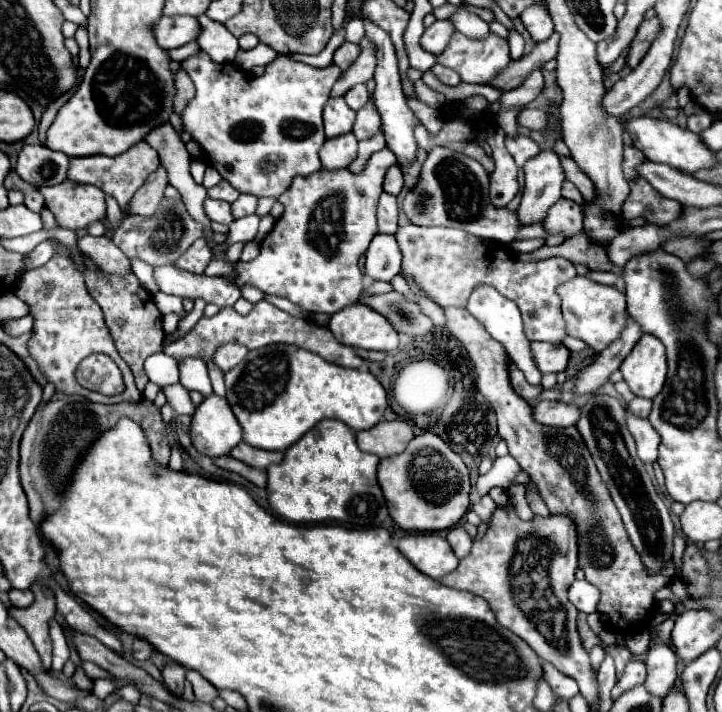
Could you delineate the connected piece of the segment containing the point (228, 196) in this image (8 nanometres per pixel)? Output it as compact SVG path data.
M222 180L220 184L216 184L214 188L208 190L208 196L214 198L214 200L224 200L224 202L230 202L232 204L240 196L240 192L232 190L232 184L228 184L226 180Z

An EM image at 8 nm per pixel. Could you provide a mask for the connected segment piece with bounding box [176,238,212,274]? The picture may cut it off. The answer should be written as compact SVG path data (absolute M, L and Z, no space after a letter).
M200 238L192 244L192 248L188 248L188 252L184 252L184 256L180 256L180 260L176 262L176 268L184 268L188 272L202 274L204 268L208 266L208 262L210 262L210 256L212 254L210 254L206 240Z

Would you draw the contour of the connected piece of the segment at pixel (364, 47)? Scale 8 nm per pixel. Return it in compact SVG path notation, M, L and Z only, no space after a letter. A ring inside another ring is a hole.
M366 36L358 44L360 44L360 56L346 72L342 72L340 80L332 88L332 96L344 96L354 84L364 84L374 76L374 68L376 68L374 44Z

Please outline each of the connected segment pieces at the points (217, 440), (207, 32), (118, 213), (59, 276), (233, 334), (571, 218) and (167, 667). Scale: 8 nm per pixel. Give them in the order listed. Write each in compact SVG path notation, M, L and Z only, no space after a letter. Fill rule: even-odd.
M210 394L192 414L190 440L204 456L226 456L242 442L242 428L232 414L226 398Z
M206 14L200 16L198 22L202 26L202 32L196 40L200 44L200 48L218 64L232 62L236 52L238 52L238 40L226 30L224 24L210 20Z
M105 196L106 205L107 205L107 217L110 222L110 227L115 230L119 227L123 214L118 203L112 196Z
M52 258L48 264L30 270L20 278L20 284L12 290L20 300L28 304L30 316L34 318L34 328L32 328L32 338L28 340L28 352L40 366L42 374L50 384L54 384L56 392L64 394L80 394L86 396L88 400L102 402L102 404L116 404L116 402L140 402L142 394L138 392L134 384L134 376L128 368L128 364L120 358L116 352L112 338L108 334L108 328L104 324L104 316L100 306L88 296L86 286L84 286L84 276L76 272L74 262L70 258ZM102 352L108 354L116 366L122 370L122 378L126 384L126 390L120 396L104 396L98 392L92 392L88 388L82 388L76 378L76 366L90 354Z
M266 300L254 304L254 308L248 316L240 316L234 308L222 308L212 318L200 318L198 324L184 338L168 344L164 348L164 354L172 356L176 360L182 360L182 358L212 360L214 352L226 342L238 342L238 344L246 346L248 350L256 350L256 348L270 346L270 344L292 344L292 346L310 350L310 352L318 354L320 358L324 358L326 362L332 362L338 366L346 366L346 368L364 368L366 366L366 362L360 356L356 356L354 348L338 344L328 328L320 328L318 324L312 324L304 318L294 318L294 316L278 310L276 306L272 306Z
M560 198L548 210L544 226L550 230L550 234L564 232L566 238L570 238L582 230L582 222L584 222L582 218L584 218L584 212L582 212L580 204L572 204L572 200Z
M166 662L164 664L164 668L162 668L162 676L164 676L164 684L166 684L166 688L172 692L172 694L176 694L176 696L180 696L182 694L182 690L184 690L184 668L180 666L180 664L176 664L176 662Z

